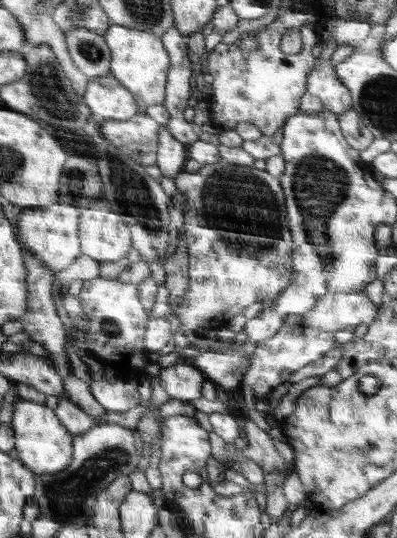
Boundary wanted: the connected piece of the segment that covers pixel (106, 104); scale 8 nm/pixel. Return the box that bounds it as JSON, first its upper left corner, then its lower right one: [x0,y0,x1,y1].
[83,73,138,120]

